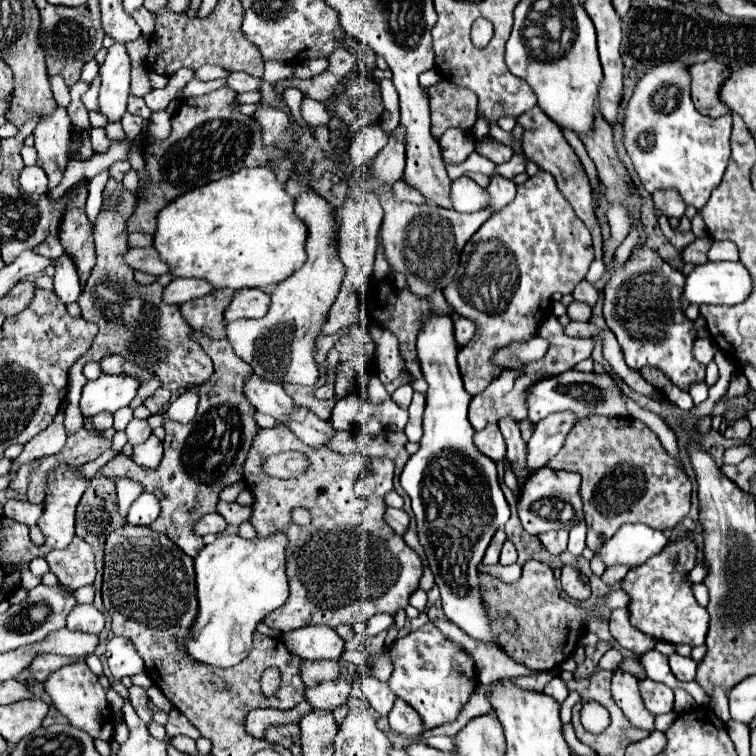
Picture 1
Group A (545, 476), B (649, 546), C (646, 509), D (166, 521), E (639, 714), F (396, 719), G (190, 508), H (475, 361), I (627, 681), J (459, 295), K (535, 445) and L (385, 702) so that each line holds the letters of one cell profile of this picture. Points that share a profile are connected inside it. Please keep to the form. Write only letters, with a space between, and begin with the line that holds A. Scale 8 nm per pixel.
A
B
C
D G
E I
F
H J
K
L

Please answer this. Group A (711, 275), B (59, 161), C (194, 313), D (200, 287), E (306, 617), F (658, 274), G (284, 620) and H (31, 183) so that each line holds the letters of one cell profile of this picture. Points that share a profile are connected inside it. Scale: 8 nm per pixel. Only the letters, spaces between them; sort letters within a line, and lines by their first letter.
A
B
C
D
E G
F
H

